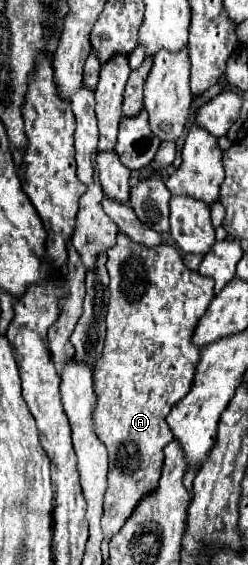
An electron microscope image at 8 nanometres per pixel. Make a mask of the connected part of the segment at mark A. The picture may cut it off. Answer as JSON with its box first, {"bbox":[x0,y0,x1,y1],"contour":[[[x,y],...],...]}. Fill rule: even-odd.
{"bbox":[92,233,214,539],"contour":[[[118,233],[116,245],[106,253],[106,269],[110,275],[110,301],[106,315],[106,341],[104,351],[94,363],[94,393],[98,397],[92,419],[98,439],[108,449],[108,491],[104,497],[102,533],[112,539],[114,533],[134,513],[138,503],[158,489],[158,477],[164,463],[164,447],[174,439],[166,423],[170,409],[190,391],[194,365],[198,365],[198,349],[190,337],[198,319],[206,313],[214,299],[214,281],[200,273],[190,273],[182,265],[182,257],[172,245],[158,245],[154,249],[130,241]]]}

